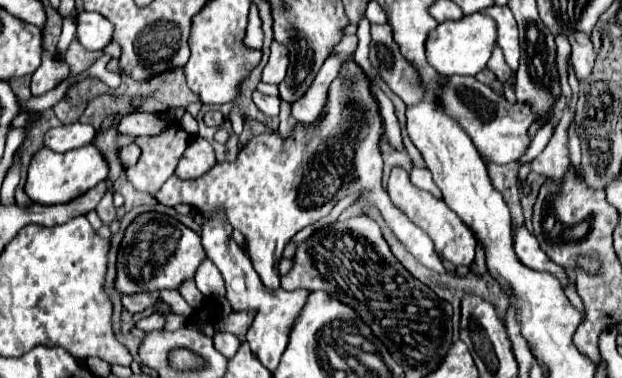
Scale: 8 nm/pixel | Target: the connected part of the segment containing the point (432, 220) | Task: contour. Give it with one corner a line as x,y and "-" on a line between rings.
393,167
391,177
387,181
387,193
389,193
393,205
399,211
403,211
417,227
421,227
431,237
431,241
435,243
435,251
441,259
451,261
455,267
459,267
459,265
469,267
473,263
473,259
475,259
475,237
465,227
465,223
445,205
443,199
435,199
431,193
417,189
411,183
411,179
409,179
409,175
403,167

